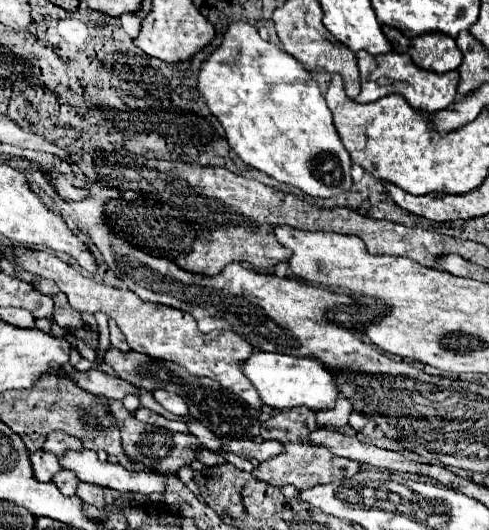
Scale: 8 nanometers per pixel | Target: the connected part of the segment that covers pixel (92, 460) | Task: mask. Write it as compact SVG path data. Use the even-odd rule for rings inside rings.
M81 449L81 451L67 451L59 457L61 469L73 471L79 481L109 487L115 491L137 491L137 493L161 493L165 489L167 477L157 473L135 473L127 471L119 463L113 465L109 461L101 463L95 451Z

